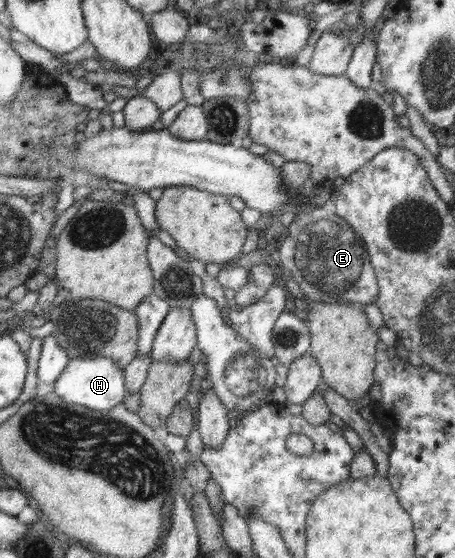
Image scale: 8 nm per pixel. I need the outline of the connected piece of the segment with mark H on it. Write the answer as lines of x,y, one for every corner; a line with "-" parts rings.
109,357
70,359
63,373
53,385
54,393
63,398
67,404
78,404
91,410
107,412
124,402
127,396
123,370

